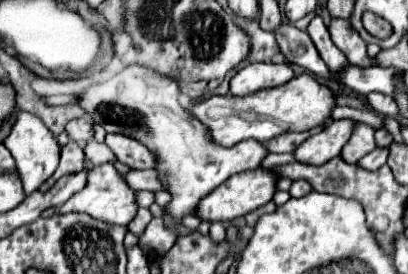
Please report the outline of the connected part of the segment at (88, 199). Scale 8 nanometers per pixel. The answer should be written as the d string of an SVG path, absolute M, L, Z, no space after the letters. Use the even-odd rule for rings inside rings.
M100 164L88 170L88 182L86 186L76 192L68 202L64 202L60 206L60 214L68 214L68 212L84 212L100 222L106 224L128 224L134 216L136 216L136 202L134 202L134 192L128 190L128 186L124 186L124 178L120 178L120 174L116 172L116 168L112 164Z

